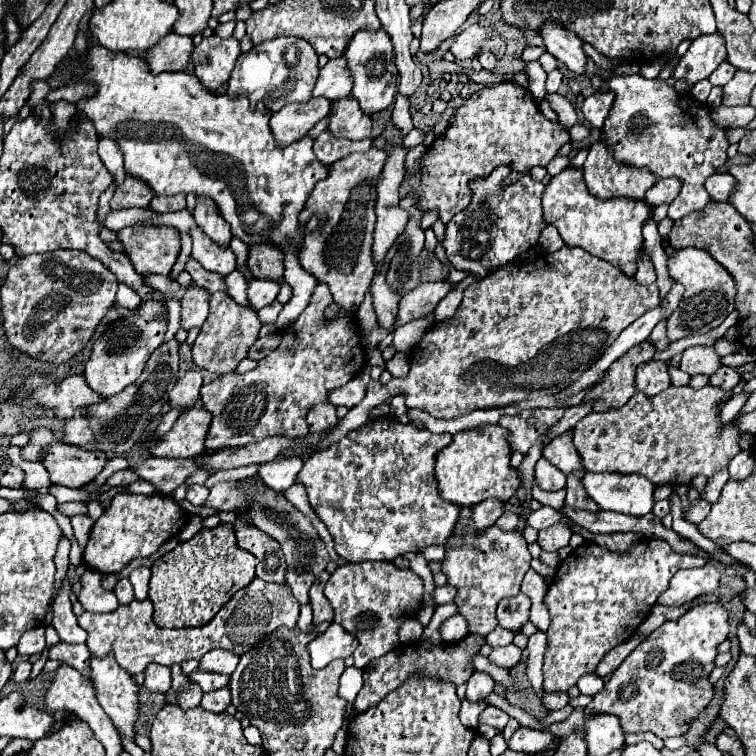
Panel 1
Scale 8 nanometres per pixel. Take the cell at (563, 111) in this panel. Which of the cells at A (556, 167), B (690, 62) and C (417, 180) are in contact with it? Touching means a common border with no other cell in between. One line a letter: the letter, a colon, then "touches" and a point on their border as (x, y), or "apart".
A: apart
B: apart
C: touches (562, 125)

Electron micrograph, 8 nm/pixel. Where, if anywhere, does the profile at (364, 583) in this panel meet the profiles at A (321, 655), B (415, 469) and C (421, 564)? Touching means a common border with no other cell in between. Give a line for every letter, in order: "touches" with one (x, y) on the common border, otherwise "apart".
A: touches (349, 633)
B: touches (370, 560)
C: touches (422, 582)

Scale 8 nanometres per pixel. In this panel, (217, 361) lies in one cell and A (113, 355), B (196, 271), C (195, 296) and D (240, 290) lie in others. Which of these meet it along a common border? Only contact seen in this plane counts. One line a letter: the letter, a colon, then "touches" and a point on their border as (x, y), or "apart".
A: apart
B: touches (219, 291)
C: touches (208, 311)
D: touches (237, 302)

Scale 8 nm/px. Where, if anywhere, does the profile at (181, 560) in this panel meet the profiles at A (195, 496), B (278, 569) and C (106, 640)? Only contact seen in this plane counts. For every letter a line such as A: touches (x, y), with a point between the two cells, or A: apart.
A: apart
B: touches (242, 547)
C: touches (193, 626)

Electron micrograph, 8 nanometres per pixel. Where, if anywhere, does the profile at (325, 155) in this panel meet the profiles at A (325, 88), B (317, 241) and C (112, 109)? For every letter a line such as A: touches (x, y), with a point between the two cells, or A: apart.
A: apart
B: touches (350, 154)
C: touches (317, 156)

